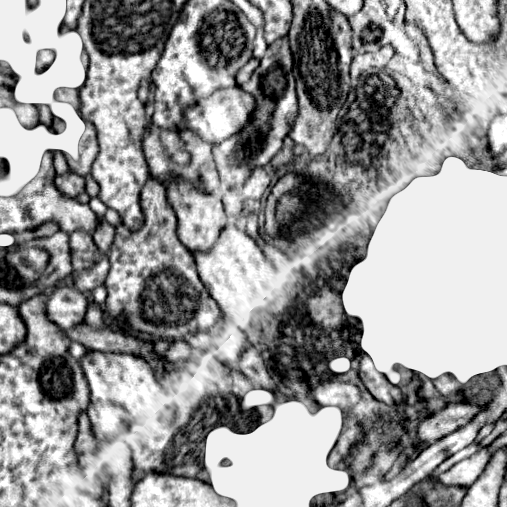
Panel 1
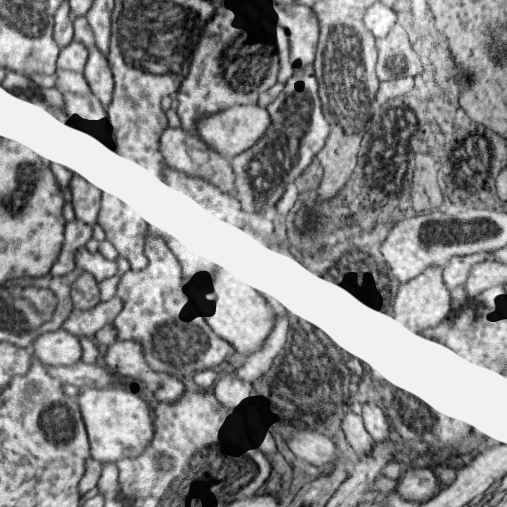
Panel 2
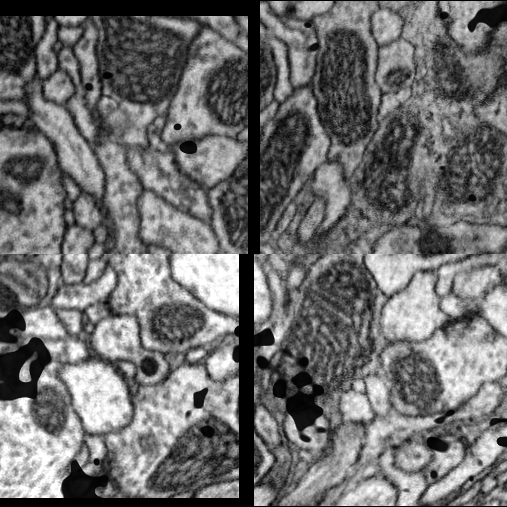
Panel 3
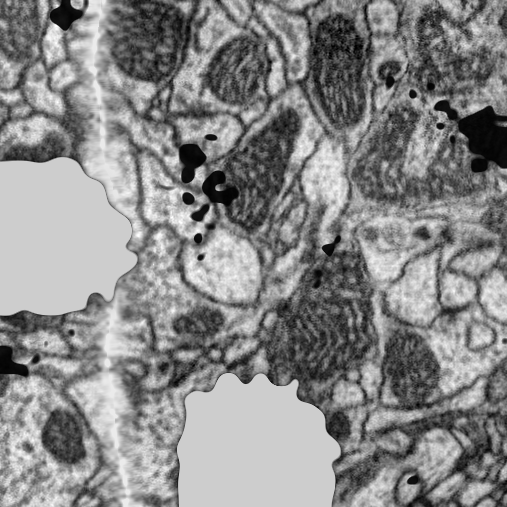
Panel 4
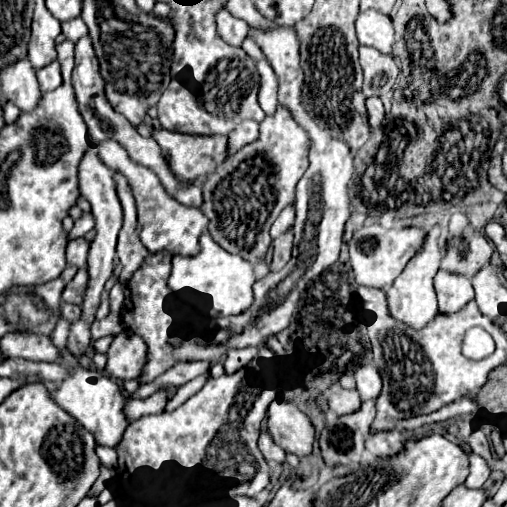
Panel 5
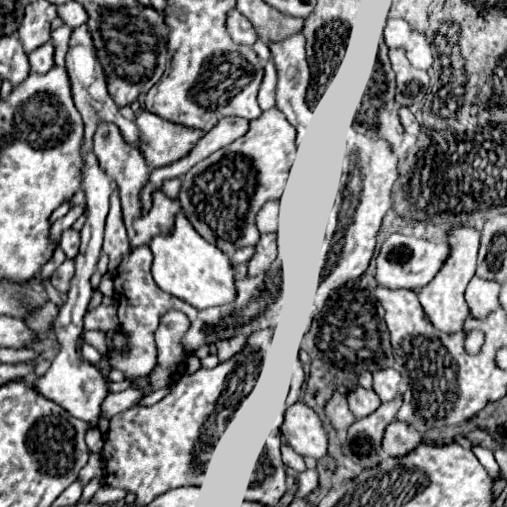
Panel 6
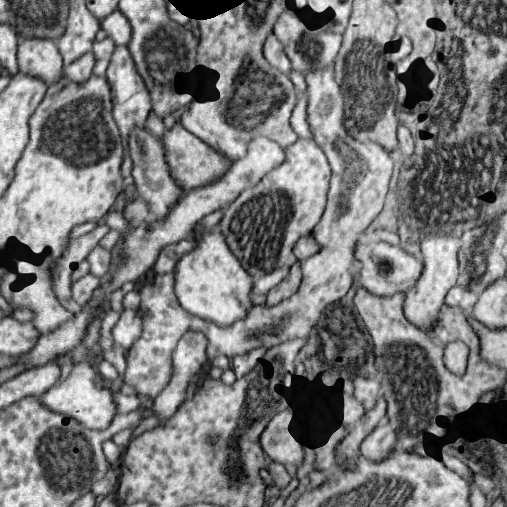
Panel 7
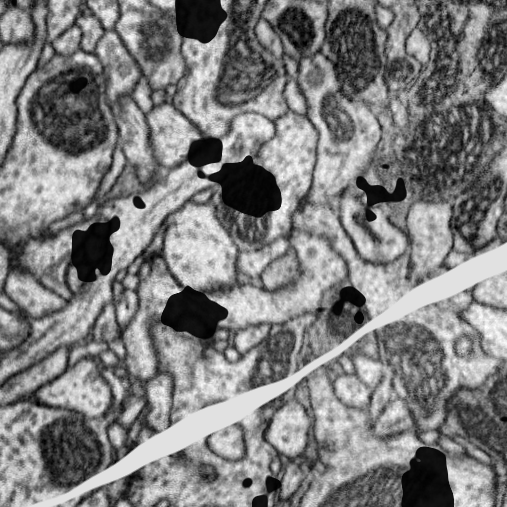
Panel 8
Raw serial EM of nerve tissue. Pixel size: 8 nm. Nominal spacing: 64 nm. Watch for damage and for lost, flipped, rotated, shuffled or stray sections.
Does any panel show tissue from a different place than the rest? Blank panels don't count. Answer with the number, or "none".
none

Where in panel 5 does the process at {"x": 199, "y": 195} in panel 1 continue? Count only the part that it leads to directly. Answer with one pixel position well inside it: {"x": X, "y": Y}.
{"x": 164, "y": 226}

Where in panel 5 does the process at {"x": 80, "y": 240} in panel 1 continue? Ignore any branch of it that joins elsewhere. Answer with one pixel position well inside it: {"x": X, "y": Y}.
{"x": 72, "y": 294}

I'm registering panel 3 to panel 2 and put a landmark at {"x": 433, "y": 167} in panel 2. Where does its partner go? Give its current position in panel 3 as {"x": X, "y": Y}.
{"x": 436, "y": 174}

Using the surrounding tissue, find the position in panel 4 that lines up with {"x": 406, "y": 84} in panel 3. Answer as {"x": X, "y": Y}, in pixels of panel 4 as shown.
{"x": 399, "y": 74}

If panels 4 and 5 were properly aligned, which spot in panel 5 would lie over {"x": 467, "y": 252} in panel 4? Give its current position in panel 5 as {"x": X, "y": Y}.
{"x": 465, "y": 261}

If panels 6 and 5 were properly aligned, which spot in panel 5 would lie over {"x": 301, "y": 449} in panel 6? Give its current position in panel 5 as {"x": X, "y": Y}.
{"x": 280, "y": 444}

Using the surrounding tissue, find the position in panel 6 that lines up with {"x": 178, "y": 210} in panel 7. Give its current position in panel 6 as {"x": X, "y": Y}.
{"x": 137, "y": 189}

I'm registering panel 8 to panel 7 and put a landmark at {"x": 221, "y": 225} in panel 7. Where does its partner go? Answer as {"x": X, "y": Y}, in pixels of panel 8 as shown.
{"x": 213, "y": 198}

